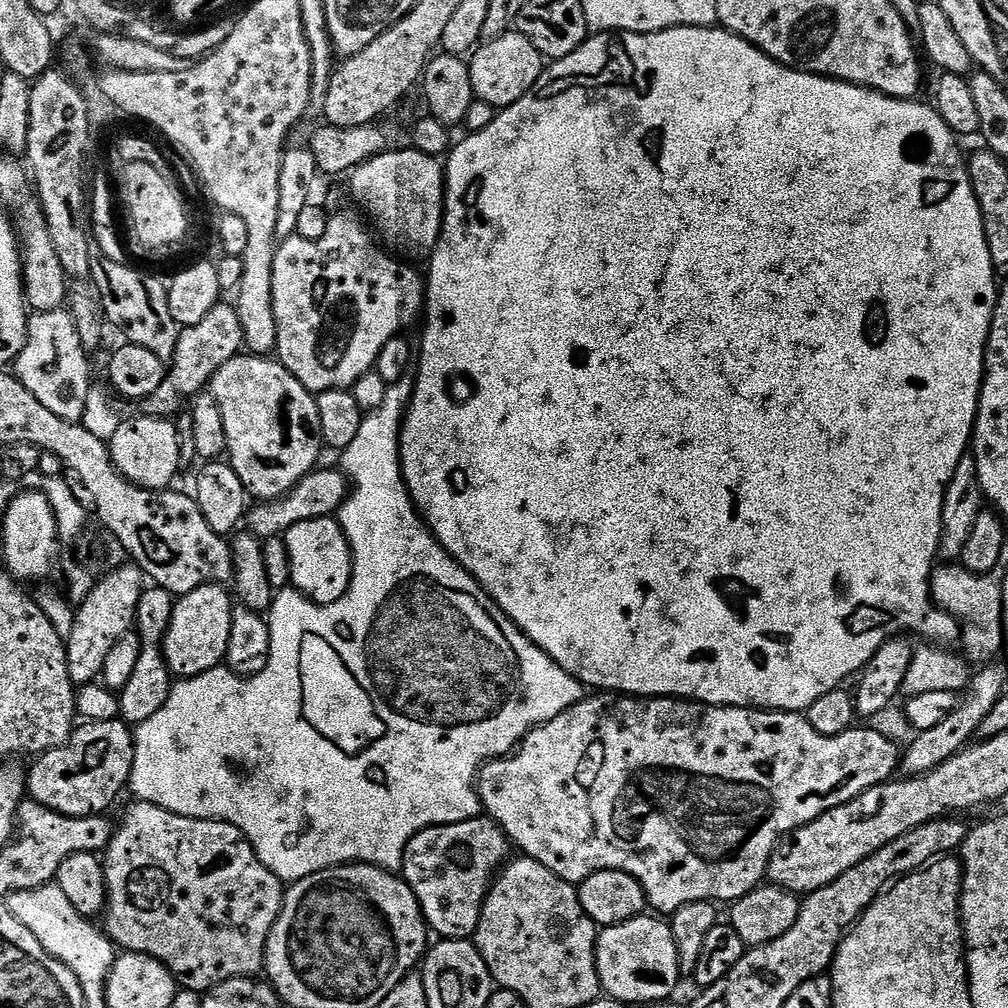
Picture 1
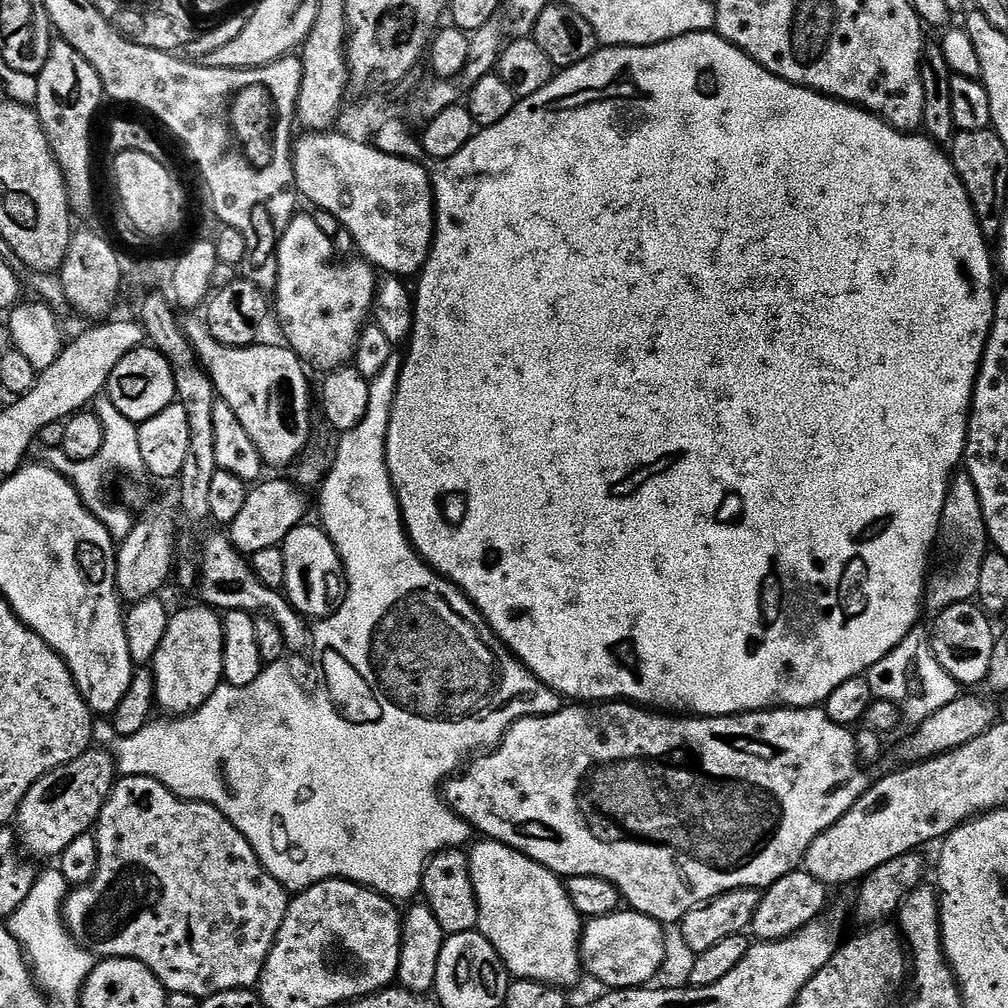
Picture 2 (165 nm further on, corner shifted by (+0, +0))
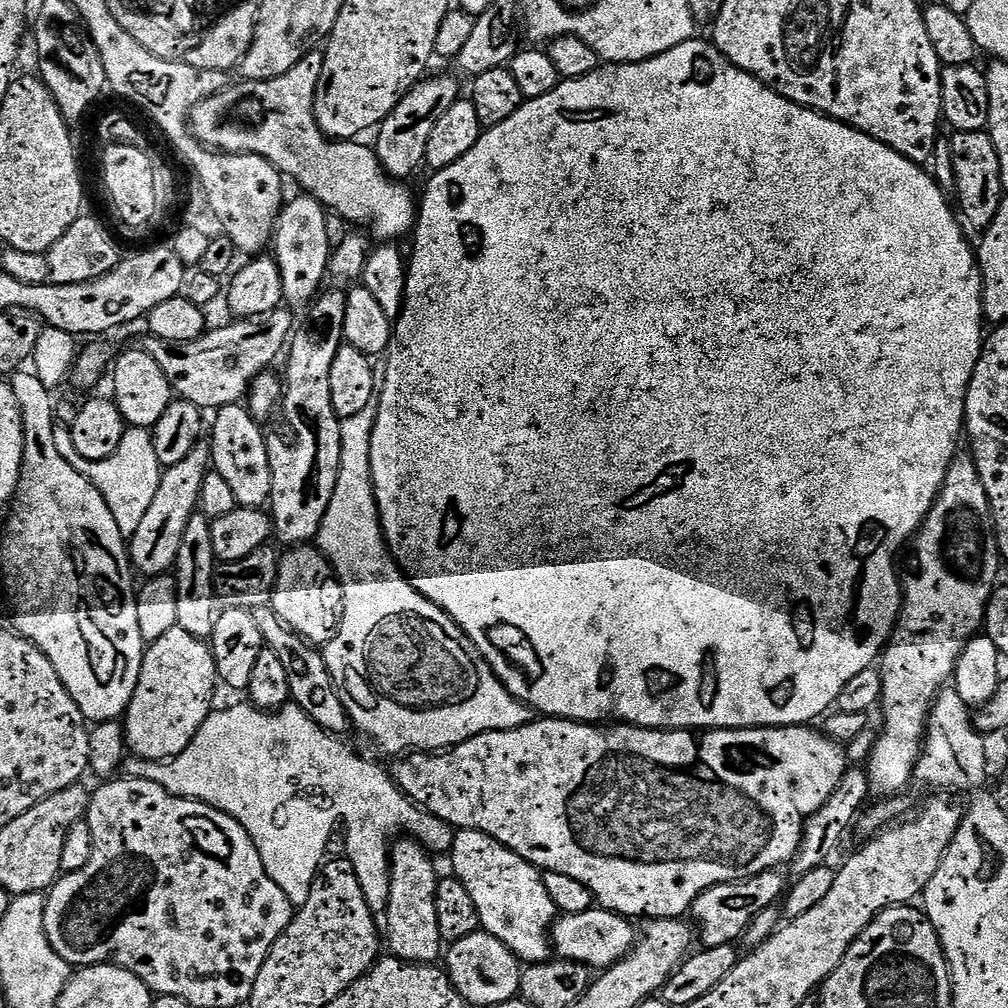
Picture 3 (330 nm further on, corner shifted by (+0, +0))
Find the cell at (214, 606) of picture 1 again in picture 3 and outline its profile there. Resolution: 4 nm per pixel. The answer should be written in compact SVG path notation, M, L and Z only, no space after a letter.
M181 628L166 630L162 638L147 645L138 686L122 717L124 739L131 755L167 762L182 754L213 711L212 695L216 688L218 677L211 647Z

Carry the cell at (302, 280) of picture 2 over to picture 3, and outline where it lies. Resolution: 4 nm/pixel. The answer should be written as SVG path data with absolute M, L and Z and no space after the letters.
M299 194L285 203L274 233L275 255L284 273L284 299L289 305L311 305L324 283L324 272L330 268L330 245L326 238L326 209L319 200Z

